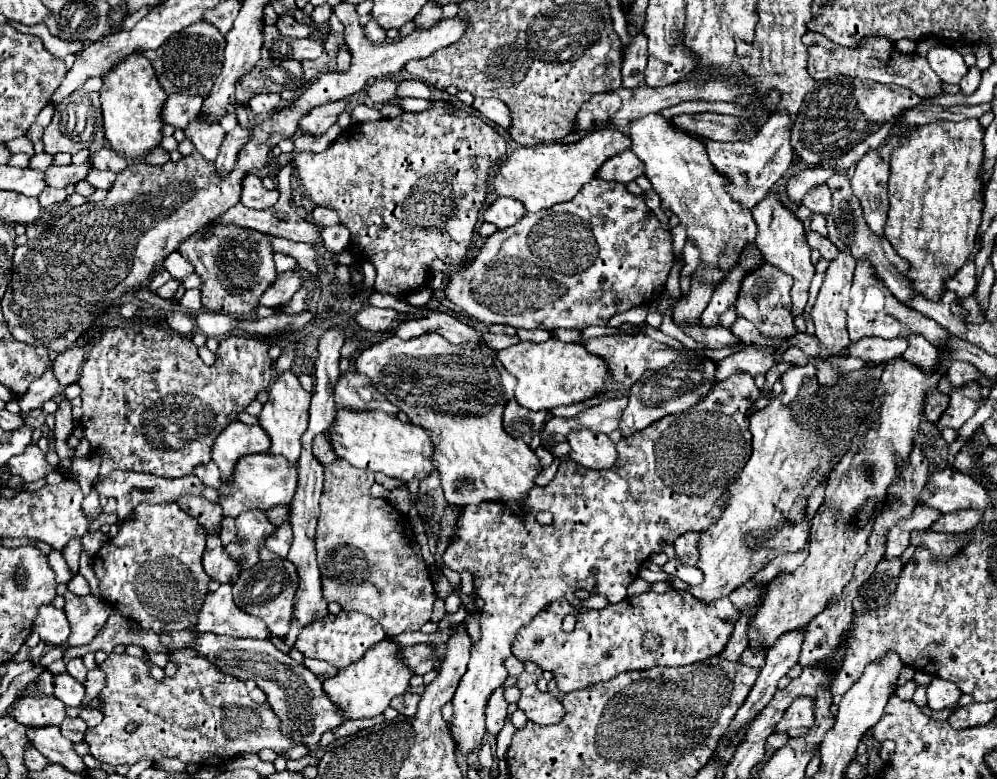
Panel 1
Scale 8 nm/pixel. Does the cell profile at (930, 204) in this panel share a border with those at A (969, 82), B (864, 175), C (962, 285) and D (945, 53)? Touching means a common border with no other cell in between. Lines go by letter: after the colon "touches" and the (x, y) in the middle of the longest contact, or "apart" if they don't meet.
A: apart
B: touches (888, 199)
C: touches (953, 272)
D: apart

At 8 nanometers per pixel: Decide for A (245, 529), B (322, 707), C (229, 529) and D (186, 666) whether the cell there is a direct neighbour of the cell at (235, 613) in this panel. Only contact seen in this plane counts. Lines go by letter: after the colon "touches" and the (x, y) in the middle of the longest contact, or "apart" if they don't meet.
A: apart
B: touches (232, 636)
C: apart
D: apart

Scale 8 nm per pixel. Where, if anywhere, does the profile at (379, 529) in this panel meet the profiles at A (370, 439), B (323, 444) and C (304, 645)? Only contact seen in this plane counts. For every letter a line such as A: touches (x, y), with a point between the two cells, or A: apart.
A: touches (356, 467)
B: touches (330, 463)
C: touches (370, 617)

